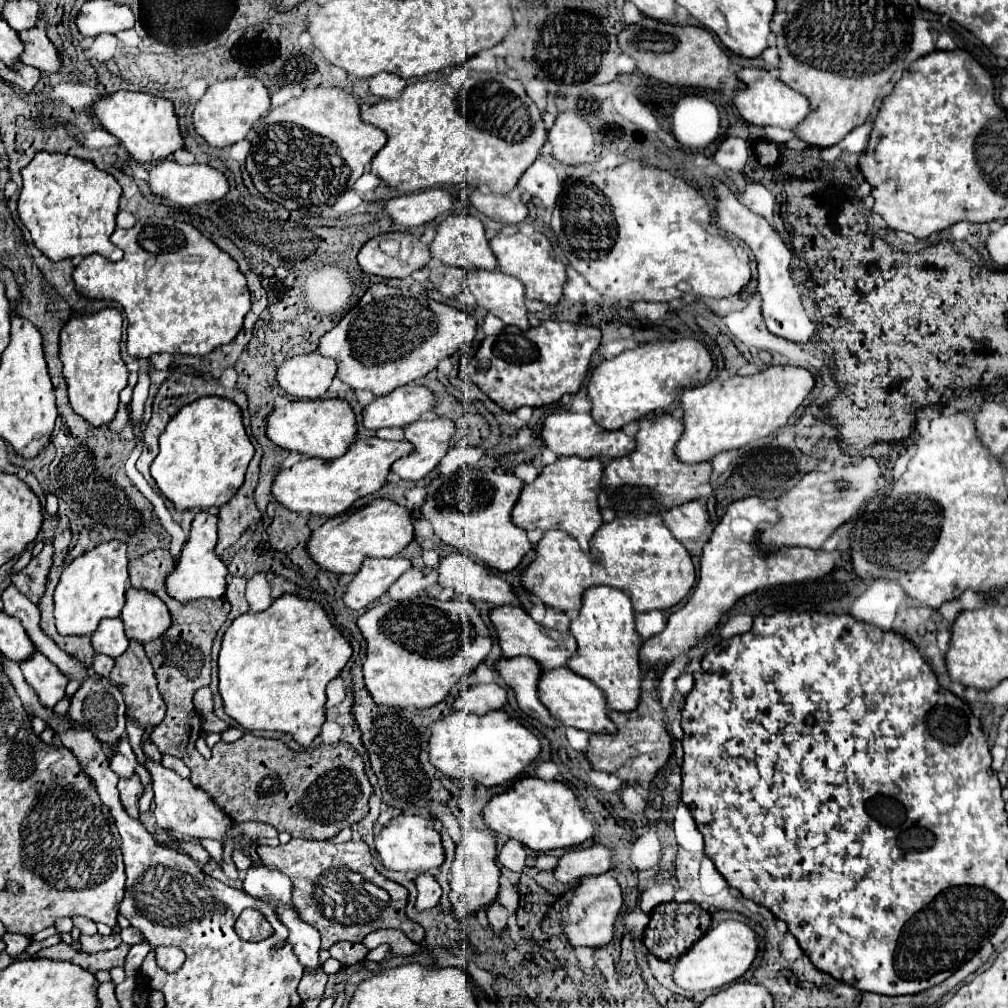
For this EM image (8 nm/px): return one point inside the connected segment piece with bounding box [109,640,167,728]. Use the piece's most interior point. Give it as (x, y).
(133, 671)

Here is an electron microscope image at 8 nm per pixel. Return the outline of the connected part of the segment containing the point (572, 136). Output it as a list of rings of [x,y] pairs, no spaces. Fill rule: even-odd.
[[[561,112],[549,130],[549,142],[553,144],[553,156],[563,164],[593,162],[593,130],[575,112]]]

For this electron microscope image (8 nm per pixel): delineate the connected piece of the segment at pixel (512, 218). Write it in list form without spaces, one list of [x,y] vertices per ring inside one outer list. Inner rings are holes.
[[[479,190],[469,192],[467,200],[471,206],[475,206],[479,212],[483,212],[485,216],[489,216],[495,222],[501,224],[517,224],[523,222],[529,214],[527,206],[519,200],[513,202],[509,196],[499,196],[499,194],[483,194]]]

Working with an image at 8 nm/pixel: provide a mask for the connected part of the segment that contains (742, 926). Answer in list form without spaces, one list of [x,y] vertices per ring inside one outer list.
[[[725,920],[717,926],[711,926],[707,936],[697,940],[697,944],[685,956],[675,960],[673,978],[685,990],[717,990],[741,978],[751,968],[757,952],[757,934],[745,922]]]

